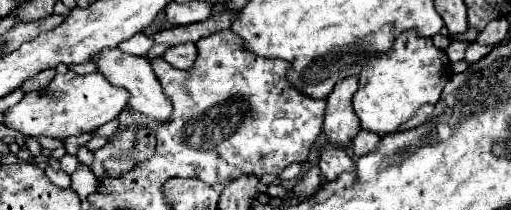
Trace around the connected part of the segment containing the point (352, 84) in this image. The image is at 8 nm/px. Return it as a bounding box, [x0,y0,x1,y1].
[323,77,361,147]

